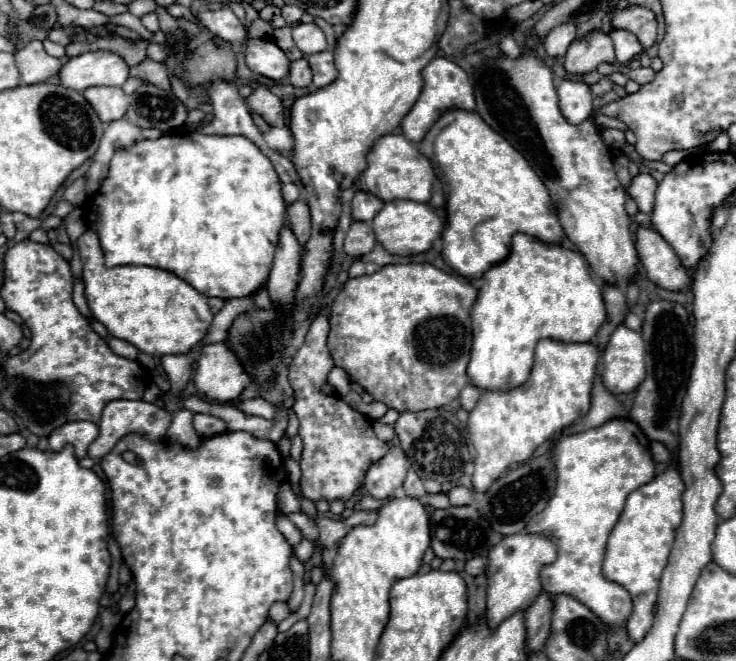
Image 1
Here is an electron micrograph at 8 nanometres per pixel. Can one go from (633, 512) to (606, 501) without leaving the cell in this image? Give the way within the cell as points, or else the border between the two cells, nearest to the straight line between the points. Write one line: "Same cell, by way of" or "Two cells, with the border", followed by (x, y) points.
Two cells, with the border (604, 559), (610, 533), (616, 526), (616, 523), (618, 523), (622, 511), (624, 511), (628, 495), (638, 489), (638, 487), (650, 483), (655, 476)

